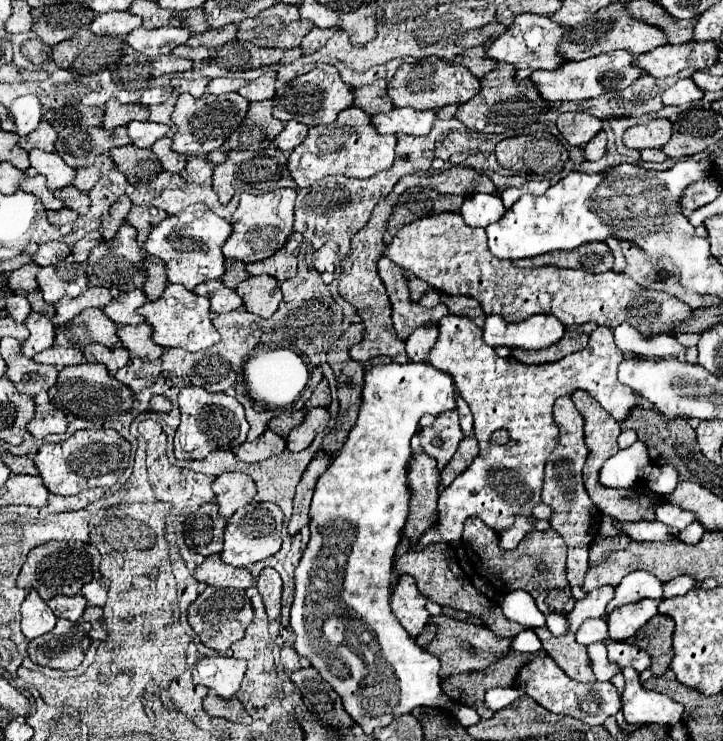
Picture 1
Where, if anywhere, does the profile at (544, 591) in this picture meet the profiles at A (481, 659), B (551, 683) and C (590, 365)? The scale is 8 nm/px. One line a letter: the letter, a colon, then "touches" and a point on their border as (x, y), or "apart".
A: apart
B: apart
C: touches (481, 521)

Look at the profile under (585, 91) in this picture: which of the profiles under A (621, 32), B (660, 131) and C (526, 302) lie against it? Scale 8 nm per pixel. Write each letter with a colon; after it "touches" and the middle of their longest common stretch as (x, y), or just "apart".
A: touches (603, 53)
B: apart
C: apart

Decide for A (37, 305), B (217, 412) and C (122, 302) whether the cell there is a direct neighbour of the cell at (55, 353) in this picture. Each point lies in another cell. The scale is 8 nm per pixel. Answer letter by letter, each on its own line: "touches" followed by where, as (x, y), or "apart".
A: apart
B: apart
C: apart

